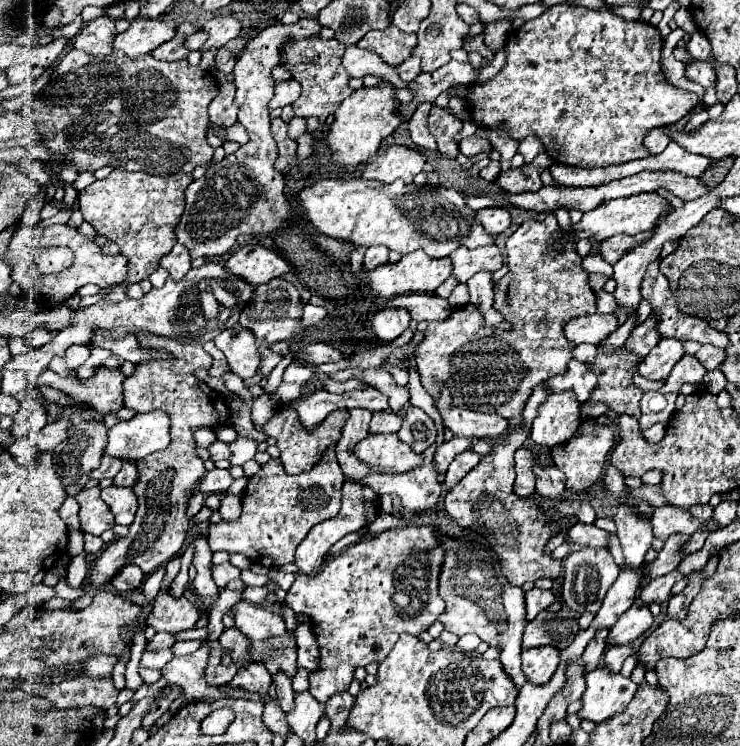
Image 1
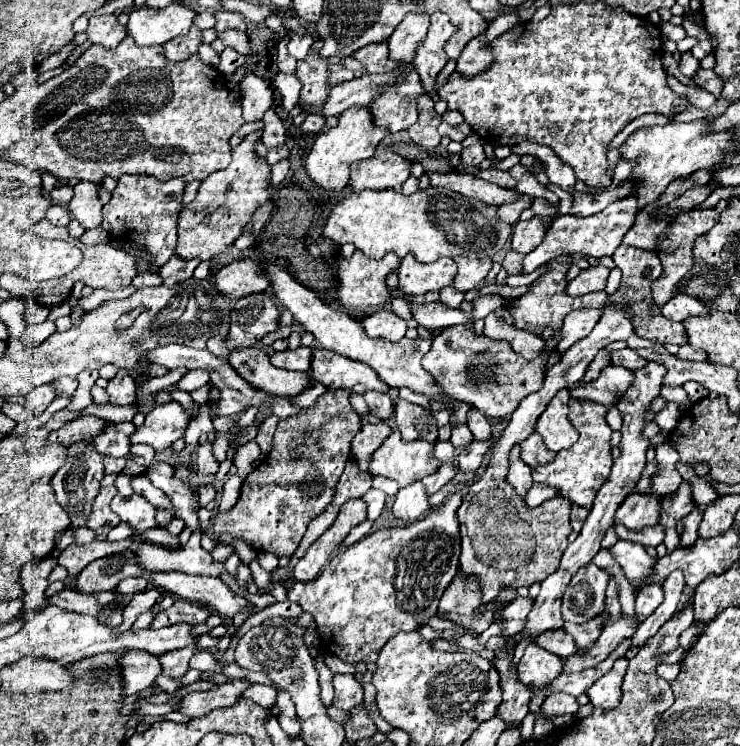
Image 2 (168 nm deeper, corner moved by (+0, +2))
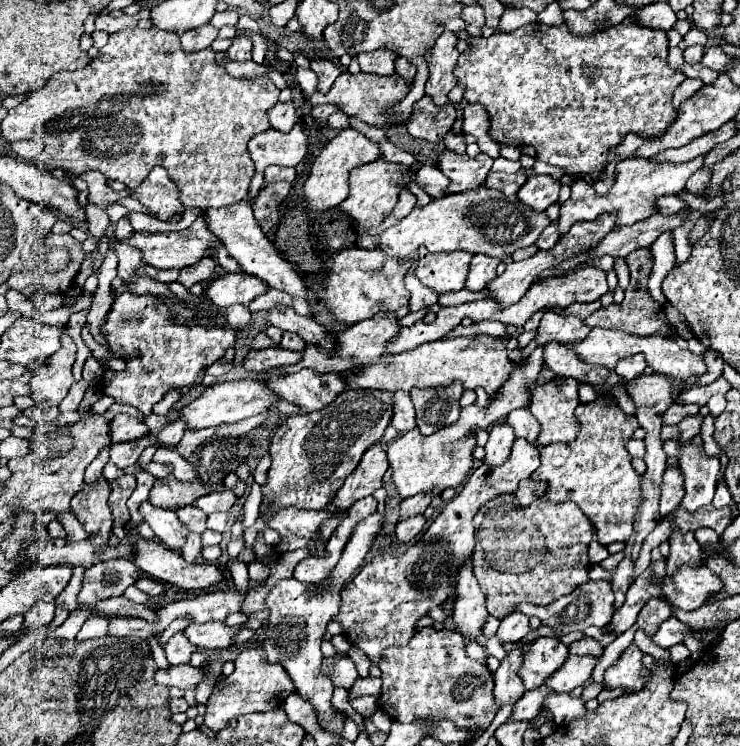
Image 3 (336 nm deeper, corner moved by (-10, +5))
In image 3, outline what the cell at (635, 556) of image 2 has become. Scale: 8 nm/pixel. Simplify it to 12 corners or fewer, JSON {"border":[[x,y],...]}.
{"border":[[702,565],[654,579],[678,609],[698,609],[722,589]]}

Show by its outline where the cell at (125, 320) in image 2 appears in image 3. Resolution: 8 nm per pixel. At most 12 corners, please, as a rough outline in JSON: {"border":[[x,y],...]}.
{"border":[[122,293],[102,333],[126,371],[102,381],[144,415],[236,347],[234,329],[174,325]]}

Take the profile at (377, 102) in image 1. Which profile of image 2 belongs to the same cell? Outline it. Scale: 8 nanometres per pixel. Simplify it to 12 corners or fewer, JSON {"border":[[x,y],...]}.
{"border":[[352,106],[322,132],[308,158],[310,180],[328,192],[370,158],[388,130]]}

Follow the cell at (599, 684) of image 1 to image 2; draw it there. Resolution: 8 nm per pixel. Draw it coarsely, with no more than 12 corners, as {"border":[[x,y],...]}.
{"border":[[628,658],[588,688],[592,706],[620,704]]}

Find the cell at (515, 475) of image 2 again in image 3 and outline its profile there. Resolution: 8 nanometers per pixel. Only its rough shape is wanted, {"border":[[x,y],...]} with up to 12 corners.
{"border":[[516,439],[480,465],[428,531],[378,549],[340,591],[344,637],[378,665],[454,595],[472,517],[540,465]]}

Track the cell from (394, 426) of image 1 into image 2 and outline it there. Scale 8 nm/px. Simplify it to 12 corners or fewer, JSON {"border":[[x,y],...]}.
{"border":[[386,422],[364,424],[352,440],[352,458],[368,472],[372,452],[392,434]]}

